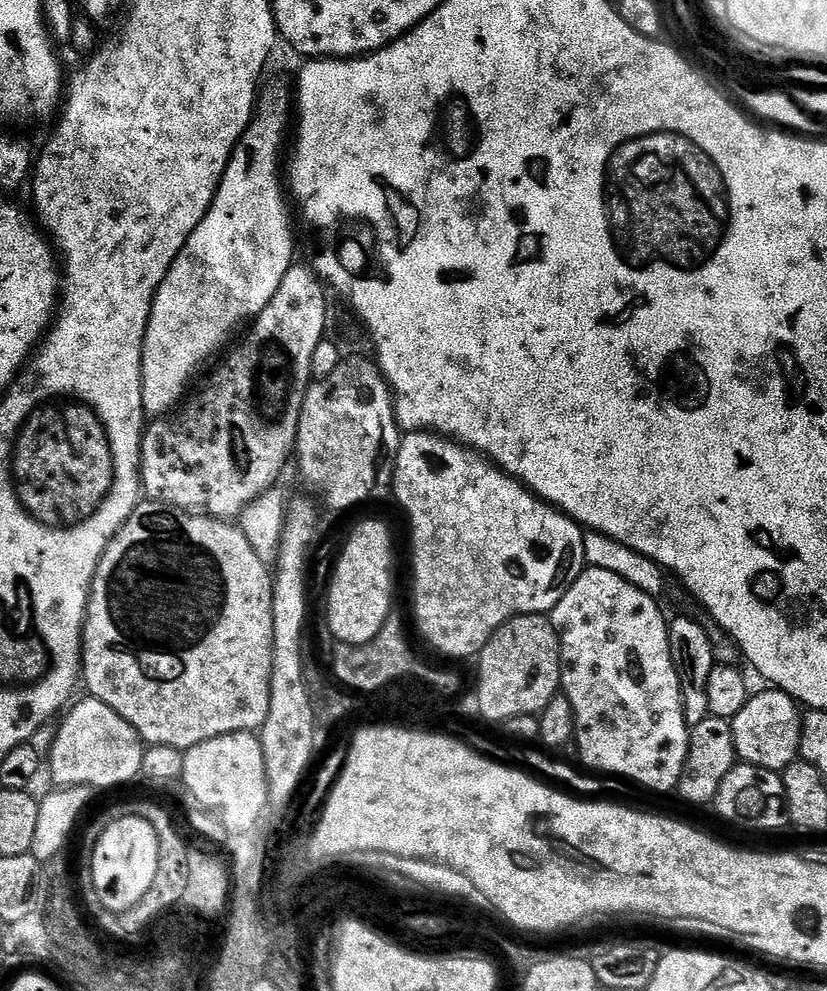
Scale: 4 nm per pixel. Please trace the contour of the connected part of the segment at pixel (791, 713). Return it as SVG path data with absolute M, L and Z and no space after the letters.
M779 690L760 692L730 721L736 755L745 764L783 773L802 752L802 712L791 696Z

